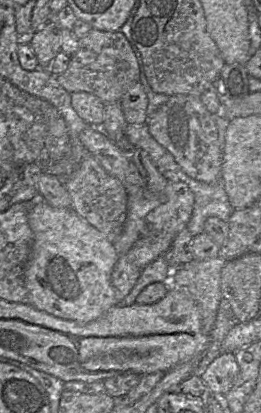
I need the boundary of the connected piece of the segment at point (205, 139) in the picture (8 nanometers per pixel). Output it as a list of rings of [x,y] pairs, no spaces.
[[[170,96],[166,103],[148,116],[146,124],[151,136],[174,157],[189,177],[205,183],[220,179],[223,150],[219,146],[215,115],[206,109],[200,96]]]

